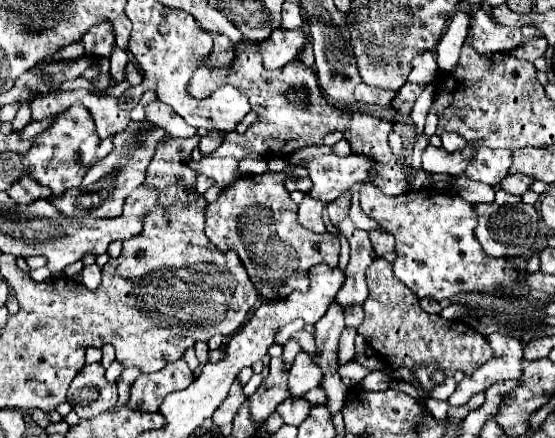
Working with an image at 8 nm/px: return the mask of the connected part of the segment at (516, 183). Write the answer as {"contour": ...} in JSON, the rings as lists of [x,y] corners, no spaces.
{"contour":[[[507,174],[507,176],[499,182],[499,186],[501,186],[505,192],[509,192],[509,194],[521,196],[525,190],[529,190],[531,180],[533,180],[533,178],[523,176],[523,174]]]}

